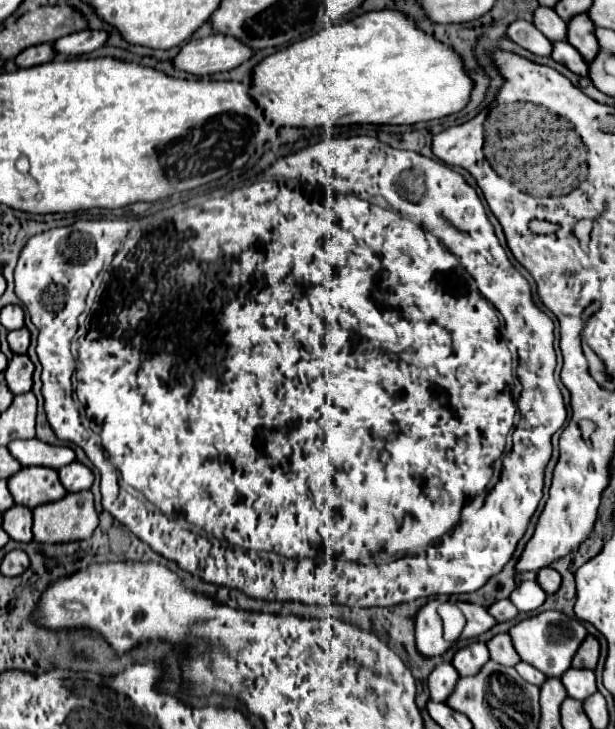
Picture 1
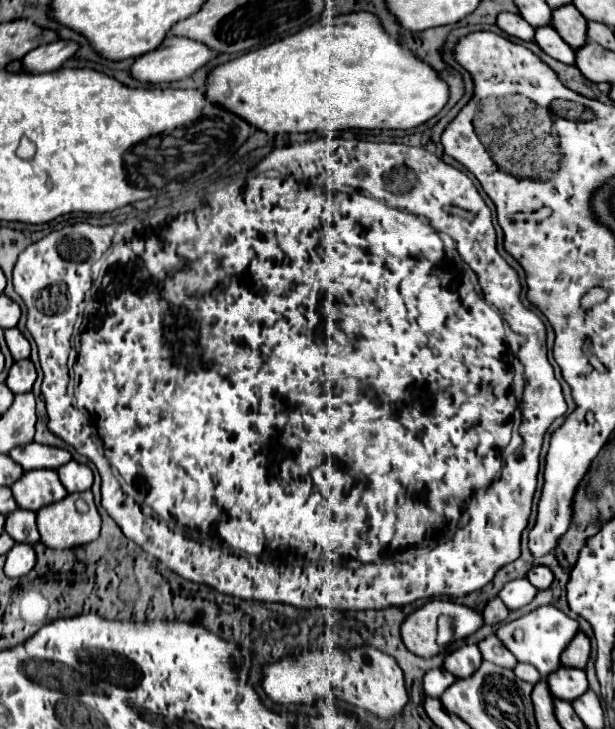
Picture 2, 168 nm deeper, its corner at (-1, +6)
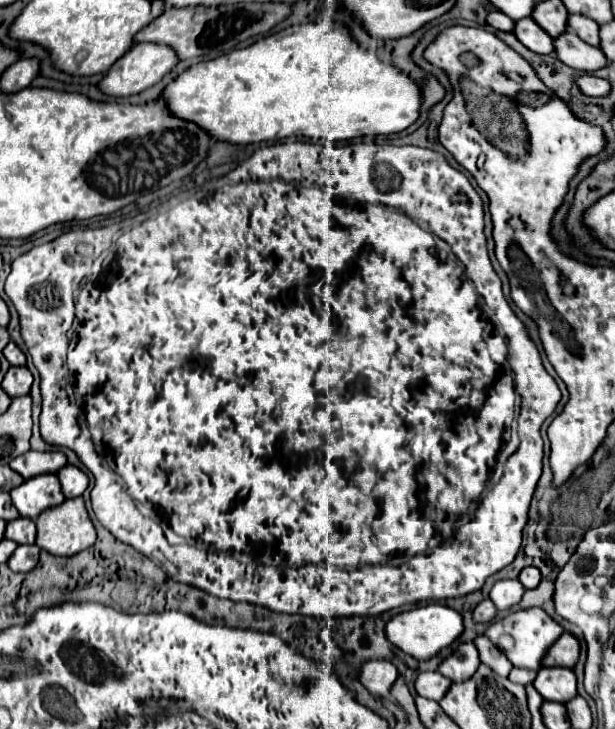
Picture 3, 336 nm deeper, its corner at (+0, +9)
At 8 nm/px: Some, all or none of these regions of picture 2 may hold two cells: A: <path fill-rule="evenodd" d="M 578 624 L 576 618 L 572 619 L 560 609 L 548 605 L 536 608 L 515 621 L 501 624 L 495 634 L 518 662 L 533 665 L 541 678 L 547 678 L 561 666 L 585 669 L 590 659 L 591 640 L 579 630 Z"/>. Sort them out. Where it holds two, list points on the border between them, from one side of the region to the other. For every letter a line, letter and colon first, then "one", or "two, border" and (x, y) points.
A: two, border (579, 630), (559, 656), (559, 661), (562, 665)

